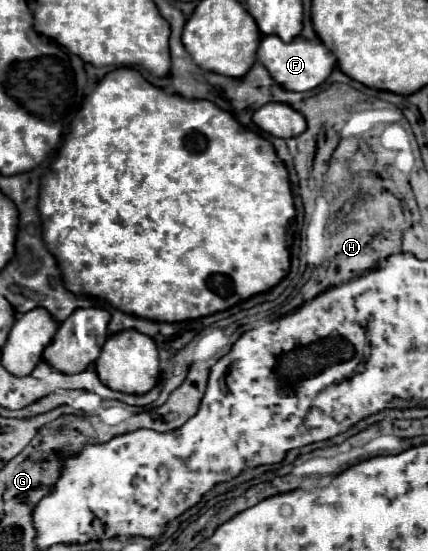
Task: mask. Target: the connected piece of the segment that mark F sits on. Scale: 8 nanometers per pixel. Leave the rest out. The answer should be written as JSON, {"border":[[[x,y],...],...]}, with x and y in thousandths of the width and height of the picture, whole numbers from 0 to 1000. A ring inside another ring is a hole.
{"border":[[[614,67],[605,93],[605,111],[624,122],[633,140],[675,165],[727,165],[745,158],[783,125],[783,100],[750,74],[717,74],[708,67],[689,67],[680,78],[661,78],[652,67]]]}

